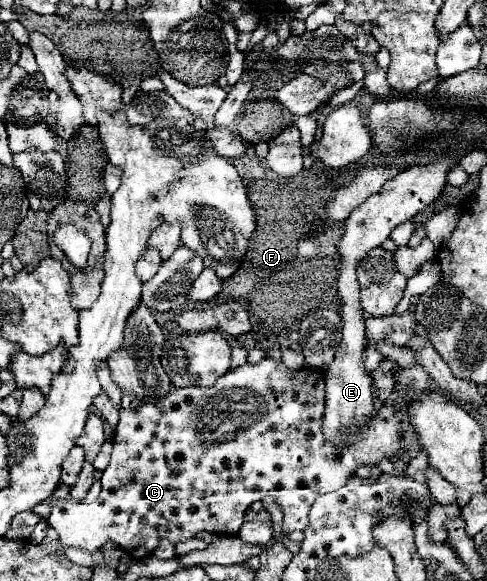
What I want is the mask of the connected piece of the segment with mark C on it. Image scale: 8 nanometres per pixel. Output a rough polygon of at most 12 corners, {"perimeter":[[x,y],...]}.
{"perimeter":[[265,357],[121,409],[63,547],[235,535],[253,501],[305,531],[319,495],[401,455],[393,399],[339,447],[325,379]]}

